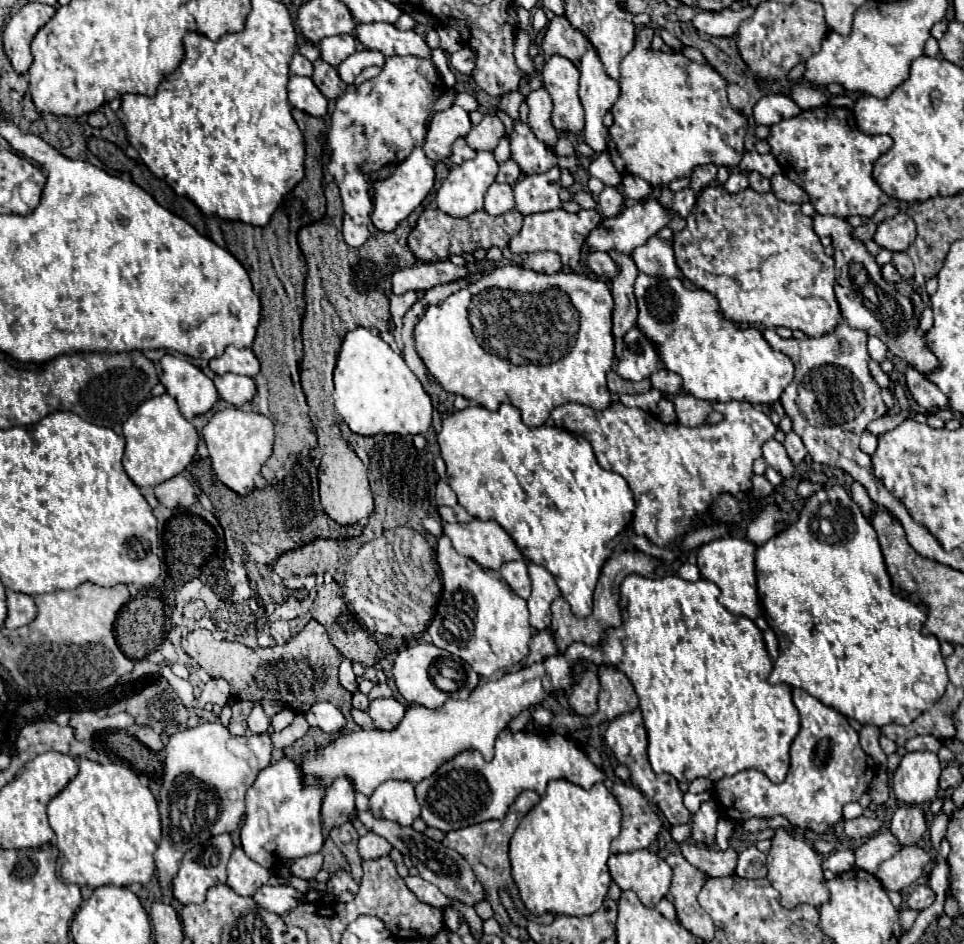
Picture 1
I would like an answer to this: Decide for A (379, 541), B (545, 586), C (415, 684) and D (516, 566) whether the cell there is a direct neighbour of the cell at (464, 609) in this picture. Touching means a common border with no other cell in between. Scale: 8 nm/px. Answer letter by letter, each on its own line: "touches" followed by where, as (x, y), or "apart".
A: touches (431, 621)
B: touches (529, 617)
C: touches (442, 649)
D: touches (511, 587)

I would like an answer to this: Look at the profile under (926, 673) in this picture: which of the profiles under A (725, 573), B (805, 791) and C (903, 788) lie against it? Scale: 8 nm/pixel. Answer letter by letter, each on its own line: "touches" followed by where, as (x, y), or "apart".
A: touches (756, 581)
B: touches (821, 701)
C: apart

